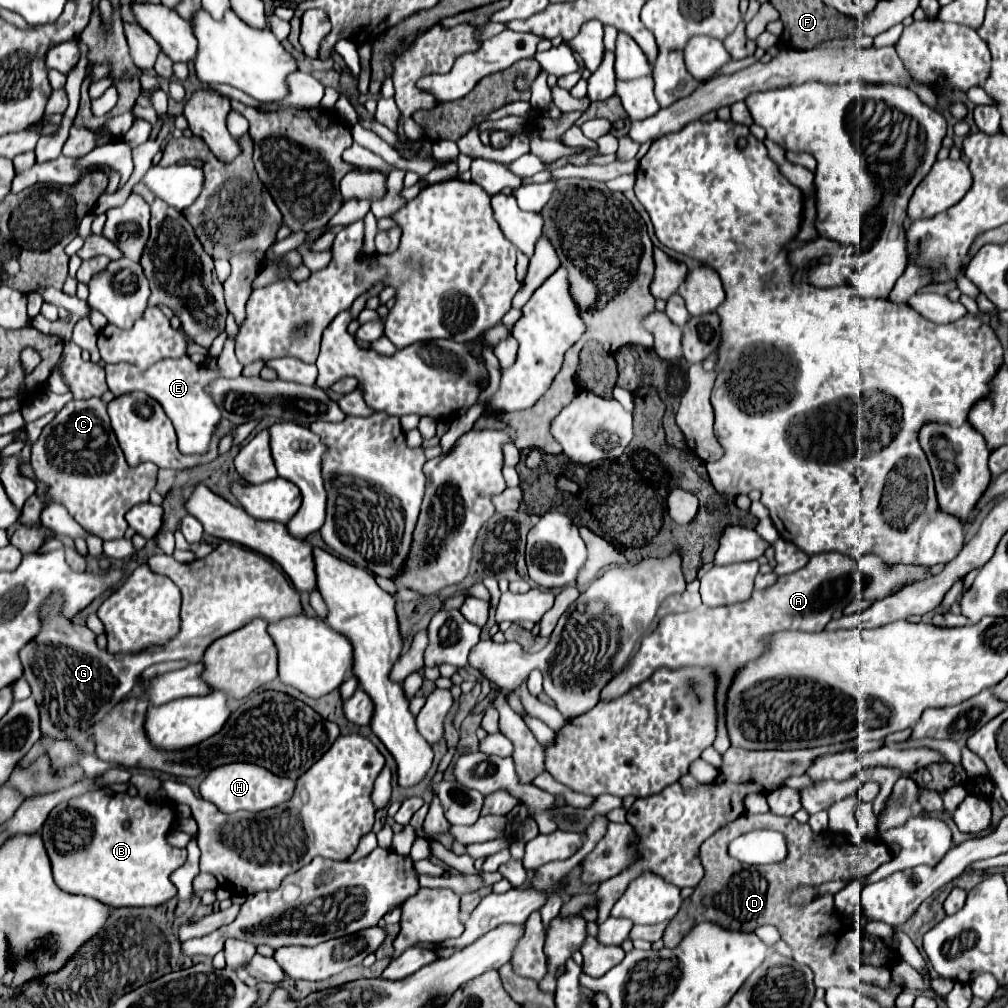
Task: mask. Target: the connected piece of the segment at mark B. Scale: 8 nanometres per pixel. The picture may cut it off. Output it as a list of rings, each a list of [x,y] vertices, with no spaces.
[[[99,788],[85,792],[73,800],[57,804],[43,824],[43,842],[53,866],[55,884],[69,894],[91,896],[111,908],[121,906],[159,906],[177,894],[169,876],[185,862],[187,850],[167,844],[165,836],[175,822],[175,808],[169,802],[155,806],[145,798],[131,798],[125,792]]]

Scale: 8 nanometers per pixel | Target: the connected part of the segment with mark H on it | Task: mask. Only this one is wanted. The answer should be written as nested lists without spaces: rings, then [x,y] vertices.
[[[237,762],[237,764],[225,764],[221,768],[213,768],[199,784],[199,794],[201,798],[213,802],[221,812],[237,812],[237,810],[261,812],[289,800],[293,796],[293,788],[295,788],[293,780],[273,776],[269,770],[257,764]]]

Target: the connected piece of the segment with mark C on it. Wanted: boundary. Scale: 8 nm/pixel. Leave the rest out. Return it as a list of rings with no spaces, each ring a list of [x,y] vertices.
[[[101,398],[67,402],[33,444],[31,466],[37,472],[37,480],[49,486],[53,498],[65,504],[75,522],[103,540],[123,538],[127,530],[127,510],[149,502],[149,492],[157,482],[155,464],[143,462],[131,468],[125,462]]]

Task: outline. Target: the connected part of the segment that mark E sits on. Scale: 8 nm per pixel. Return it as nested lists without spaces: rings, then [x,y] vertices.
[[[227,336],[225,340],[225,350],[219,356],[219,370],[211,372],[205,368],[205,364],[195,364],[191,362],[189,356],[183,358],[165,358],[159,360],[157,364],[153,364],[147,370],[139,370],[133,364],[127,362],[119,362],[119,364],[105,364],[105,372],[107,372],[107,386],[109,390],[119,396],[119,394],[127,394],[133,390],[141,390],[145,394],[149,394],[151,398],[155,398],[157,402],[161,402],[165,414],[169,416],[169,420],[175,426],[175,432],[179,436],[179,448],[183,454],[205,454],[209,448],[209,440],[211,434],[215,430],[215,424],[219,424],[221,420],[221,412],[219,408],[213,404],[213,400],[205,394],[205,384],[209,384],[215,378],[231,378],[231,376],[239,376],[243,366],[237,360],[235,352],[233,352],[233,340]]]

